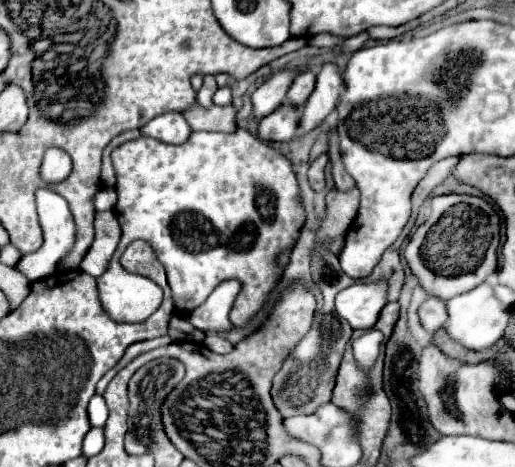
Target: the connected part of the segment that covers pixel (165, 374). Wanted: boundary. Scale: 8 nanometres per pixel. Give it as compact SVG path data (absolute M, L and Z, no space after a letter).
M158 358L144 364L128 384L130 410L128 410L128 432L126 438L138 438L140 444L146 444L144 438L150 438L150 432L164 432L160 422L160 404L168 396L168 392L184 378L184 364L174 358Z

